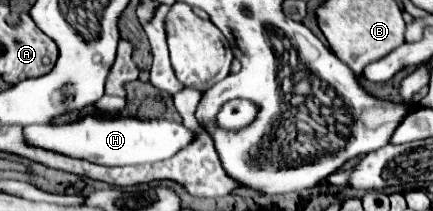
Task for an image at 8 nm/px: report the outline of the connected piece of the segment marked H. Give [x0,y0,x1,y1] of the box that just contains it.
[24,116,192,166]

